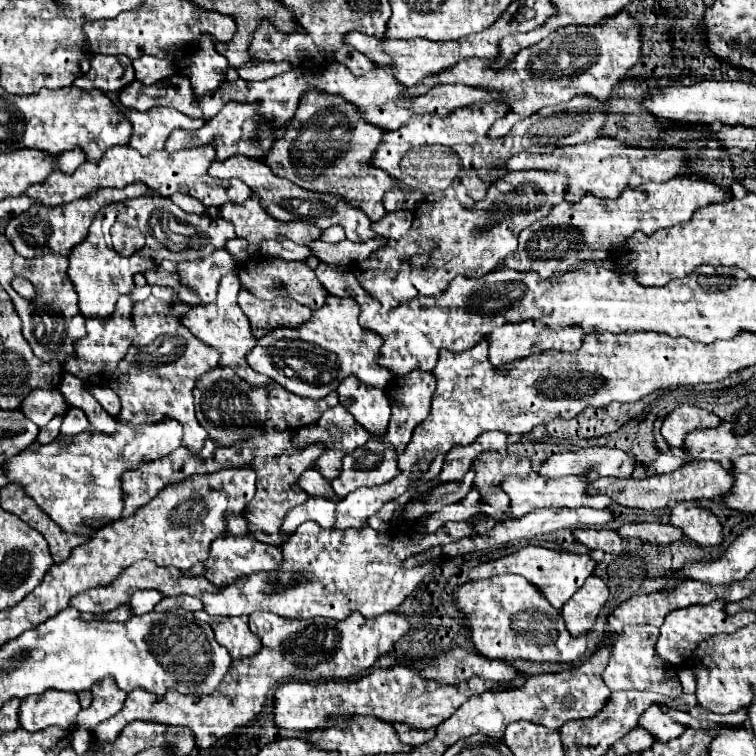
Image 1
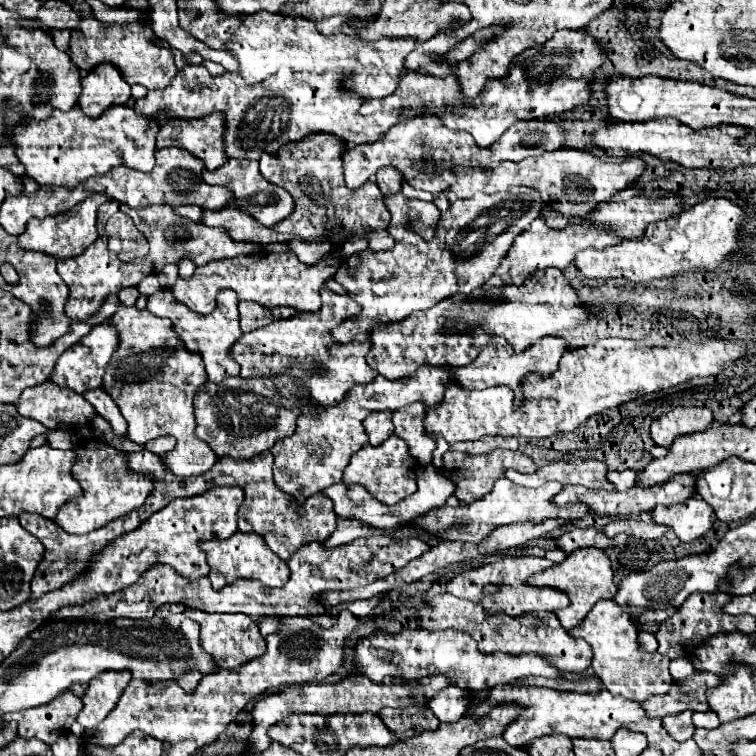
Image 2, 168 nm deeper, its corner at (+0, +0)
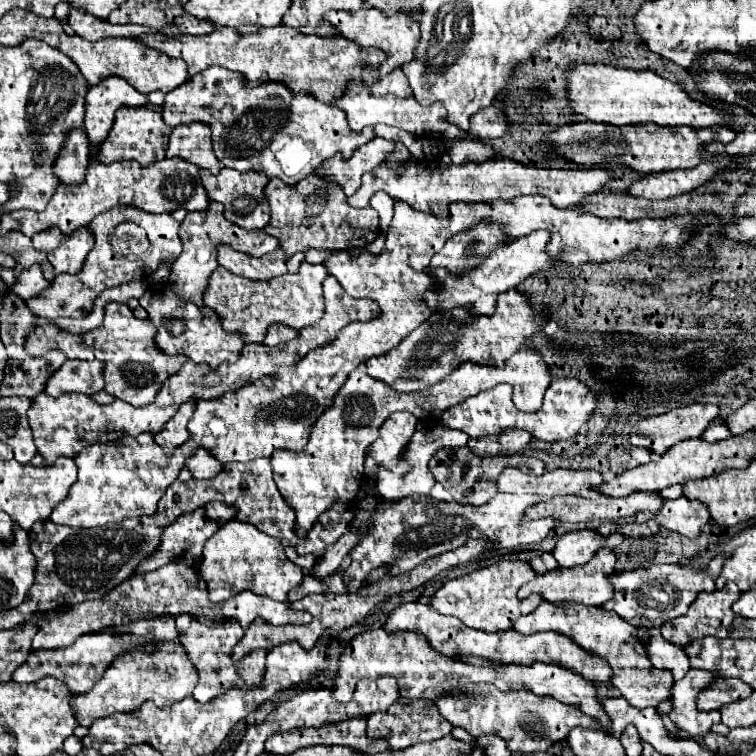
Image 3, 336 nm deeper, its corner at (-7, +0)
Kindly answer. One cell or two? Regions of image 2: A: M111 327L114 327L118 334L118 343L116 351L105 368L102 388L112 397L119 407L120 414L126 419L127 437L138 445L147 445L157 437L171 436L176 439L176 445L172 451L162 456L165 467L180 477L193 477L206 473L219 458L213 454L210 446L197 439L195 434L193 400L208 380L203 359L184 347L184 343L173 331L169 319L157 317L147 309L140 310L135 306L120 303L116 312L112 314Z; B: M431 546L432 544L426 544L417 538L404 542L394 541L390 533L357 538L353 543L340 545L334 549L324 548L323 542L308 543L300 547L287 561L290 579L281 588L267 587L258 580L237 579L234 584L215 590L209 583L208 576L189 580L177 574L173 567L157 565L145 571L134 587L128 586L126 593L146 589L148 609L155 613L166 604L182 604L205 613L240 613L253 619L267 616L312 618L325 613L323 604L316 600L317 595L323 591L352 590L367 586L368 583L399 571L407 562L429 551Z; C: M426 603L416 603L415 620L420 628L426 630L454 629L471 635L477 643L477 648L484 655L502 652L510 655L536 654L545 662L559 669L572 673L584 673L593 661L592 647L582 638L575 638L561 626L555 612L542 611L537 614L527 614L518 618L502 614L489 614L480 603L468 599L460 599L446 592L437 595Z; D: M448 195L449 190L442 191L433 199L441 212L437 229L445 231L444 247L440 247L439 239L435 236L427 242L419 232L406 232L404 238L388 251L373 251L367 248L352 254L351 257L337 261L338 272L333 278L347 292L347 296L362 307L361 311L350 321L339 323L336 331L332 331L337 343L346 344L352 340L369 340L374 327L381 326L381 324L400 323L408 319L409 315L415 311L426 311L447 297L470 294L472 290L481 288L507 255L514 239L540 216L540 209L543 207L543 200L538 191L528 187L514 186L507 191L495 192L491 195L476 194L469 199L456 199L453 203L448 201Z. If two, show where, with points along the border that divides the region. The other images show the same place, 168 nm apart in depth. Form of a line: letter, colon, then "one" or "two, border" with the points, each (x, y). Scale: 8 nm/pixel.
A: one
B: one
C: one
D: one

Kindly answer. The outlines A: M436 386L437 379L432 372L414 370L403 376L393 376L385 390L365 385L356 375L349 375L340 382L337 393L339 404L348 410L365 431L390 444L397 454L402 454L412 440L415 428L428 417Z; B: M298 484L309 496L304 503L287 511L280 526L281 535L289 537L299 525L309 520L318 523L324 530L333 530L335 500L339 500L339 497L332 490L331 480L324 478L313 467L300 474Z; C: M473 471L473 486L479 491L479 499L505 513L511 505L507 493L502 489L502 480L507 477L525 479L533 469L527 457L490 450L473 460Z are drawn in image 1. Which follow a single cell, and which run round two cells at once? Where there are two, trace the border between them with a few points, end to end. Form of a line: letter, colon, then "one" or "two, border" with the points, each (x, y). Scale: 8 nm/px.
A: two, border (385, 390), (385, 396), (390, 407), (390, 415), (387, 426), (382, 434), (378, 436)
B: two, border (309, 496), (315, 495), (334, 500)
C: one

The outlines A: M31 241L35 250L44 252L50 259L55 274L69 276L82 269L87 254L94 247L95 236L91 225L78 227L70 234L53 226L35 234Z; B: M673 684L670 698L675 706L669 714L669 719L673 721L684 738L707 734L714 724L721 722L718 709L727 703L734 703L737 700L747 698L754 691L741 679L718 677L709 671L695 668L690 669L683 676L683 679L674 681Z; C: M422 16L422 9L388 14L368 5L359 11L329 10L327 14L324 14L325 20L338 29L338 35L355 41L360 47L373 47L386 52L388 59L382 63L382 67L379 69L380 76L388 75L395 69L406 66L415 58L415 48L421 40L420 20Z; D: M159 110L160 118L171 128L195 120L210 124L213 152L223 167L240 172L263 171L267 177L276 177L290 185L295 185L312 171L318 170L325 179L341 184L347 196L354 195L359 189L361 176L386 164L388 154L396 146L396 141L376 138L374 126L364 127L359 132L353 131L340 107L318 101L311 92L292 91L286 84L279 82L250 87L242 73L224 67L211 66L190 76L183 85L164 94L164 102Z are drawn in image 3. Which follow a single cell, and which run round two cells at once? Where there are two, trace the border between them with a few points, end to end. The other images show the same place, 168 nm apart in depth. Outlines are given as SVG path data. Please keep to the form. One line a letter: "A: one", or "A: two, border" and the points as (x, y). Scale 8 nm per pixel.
A: one
B: two, border (718, 677), (715, 677), (695, 696), (695, 706), (699, 710), (717, 710)
C: one
D: two, border (376, 138), (360, 145), (349, 156), (339, 152), (334, 154), (318, 169)

